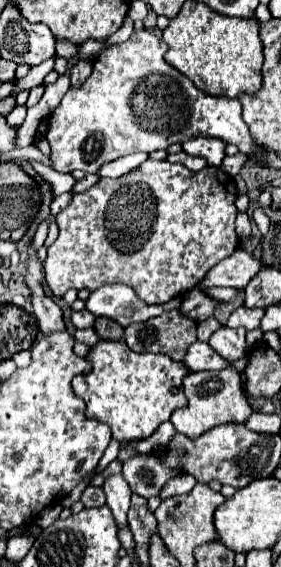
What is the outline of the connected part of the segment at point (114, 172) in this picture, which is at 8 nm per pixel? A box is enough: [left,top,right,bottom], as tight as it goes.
[98,152,148,178]

